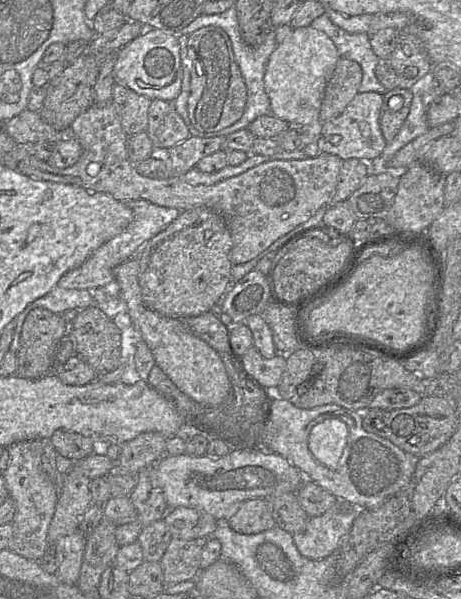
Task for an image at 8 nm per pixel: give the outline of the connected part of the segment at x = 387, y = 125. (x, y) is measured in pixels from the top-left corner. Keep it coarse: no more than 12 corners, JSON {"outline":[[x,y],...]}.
{"outline":[[410,89],[383,94],[380,127],[391,142],[411,107]]}

